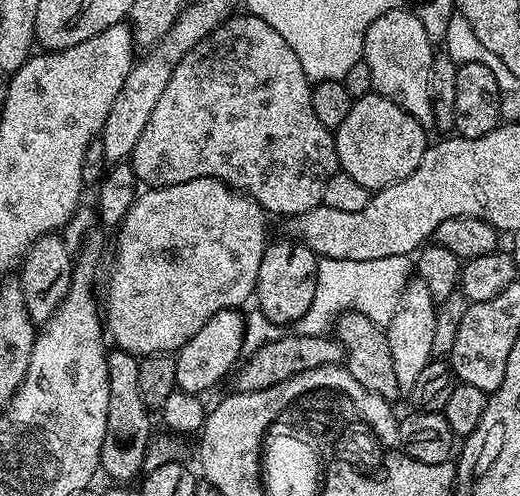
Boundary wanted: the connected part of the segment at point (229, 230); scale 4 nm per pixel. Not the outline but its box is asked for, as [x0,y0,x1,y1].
[107,177,267,359]

